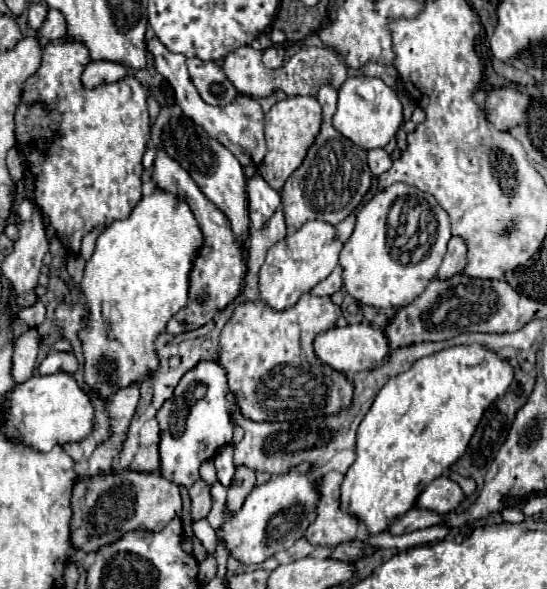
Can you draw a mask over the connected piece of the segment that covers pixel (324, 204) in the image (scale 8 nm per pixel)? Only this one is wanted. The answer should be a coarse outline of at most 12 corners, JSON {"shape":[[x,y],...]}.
{"shape":[[318,91],[322,129],[282,189],[294,229],[332,225],[372,181],[366,151],[332,127],[336,91]]}

